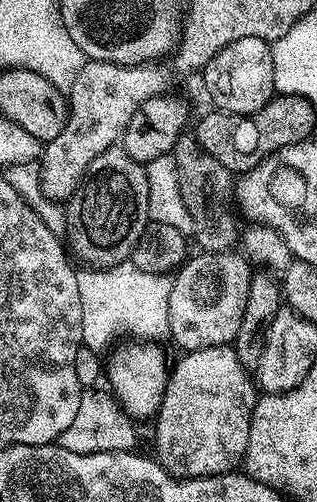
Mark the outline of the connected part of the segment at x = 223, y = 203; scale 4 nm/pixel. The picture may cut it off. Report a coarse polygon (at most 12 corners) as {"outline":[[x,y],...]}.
{"outline":[[190,132],[176,140],[180,196],[207,254],[240,242],[232,171]]}

